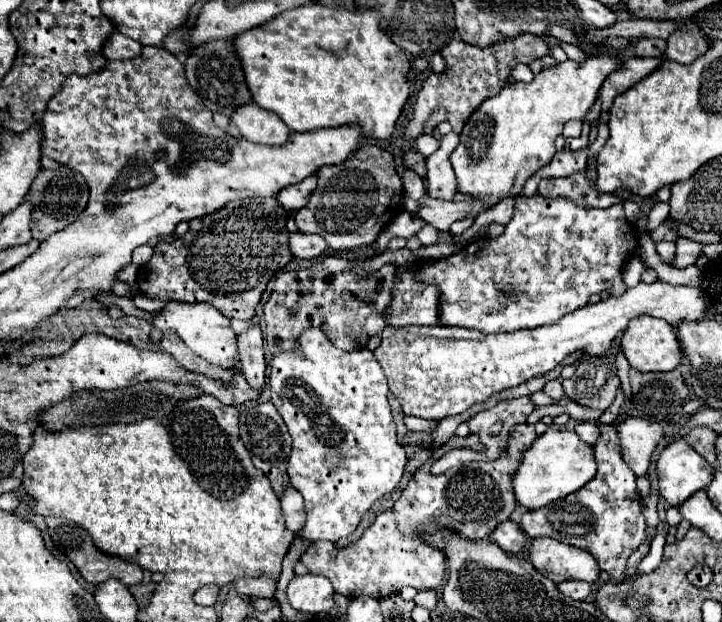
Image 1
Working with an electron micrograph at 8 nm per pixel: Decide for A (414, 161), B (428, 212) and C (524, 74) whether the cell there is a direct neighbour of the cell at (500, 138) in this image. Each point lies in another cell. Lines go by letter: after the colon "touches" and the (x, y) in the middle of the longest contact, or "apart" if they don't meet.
A: apart
B: touches (479, 201)
C: touches (524, 82)

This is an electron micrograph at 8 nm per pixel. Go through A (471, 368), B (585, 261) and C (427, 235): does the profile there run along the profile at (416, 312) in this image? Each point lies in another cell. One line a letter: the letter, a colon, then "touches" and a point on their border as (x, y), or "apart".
A: touches (413, 324)
B: touches (436, 289)
C: apart

